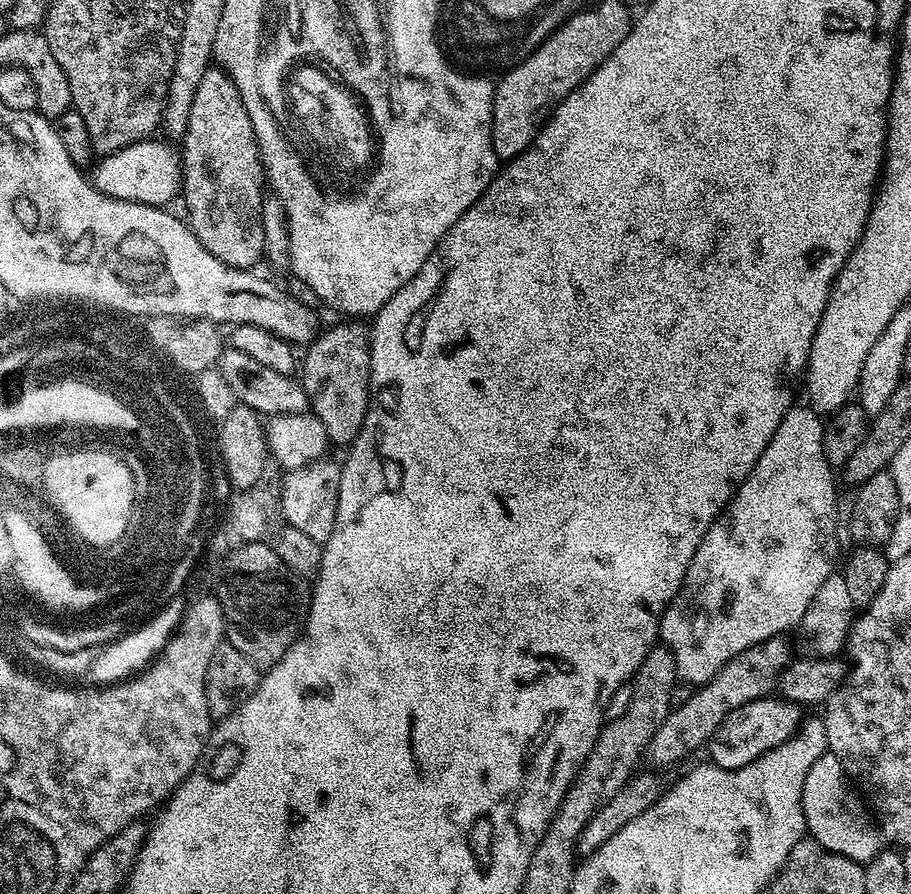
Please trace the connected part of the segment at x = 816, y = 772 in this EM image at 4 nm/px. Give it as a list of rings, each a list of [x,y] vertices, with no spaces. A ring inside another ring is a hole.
[[[824,752],[822,758],[818,758],[818,762],[814,762],[814,766],[810,766],[806,773],[806,782],[802,786],[802,810],[807,835],[834,854],[867,862],[885,851],[884,833],[876,823],[873,813],[866,807],[865,801],[858,795],[842,762],[838,762],[832,752]]]

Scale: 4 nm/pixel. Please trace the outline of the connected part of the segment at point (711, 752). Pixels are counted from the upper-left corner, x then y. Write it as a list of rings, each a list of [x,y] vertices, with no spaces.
[[[765,698],[746,702],[738,706],[730,714],[722,718],[718,730],[709,738],[706,745],[707,759],[719,768],[741,768],[747,763],[754,762],[755,759],[767,751],[774,750],[794,736],[800,730],[802,723],[801,705],[792,703],[783,698]]]

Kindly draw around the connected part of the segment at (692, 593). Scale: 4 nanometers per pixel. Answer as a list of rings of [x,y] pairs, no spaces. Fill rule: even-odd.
[[[789,408],[782,422],[778,422],[778,430],[766,450],[762,450],[762,458],[758,458],[754,470],[750,470],[731,502],[712,523],[706,538],[702,538],[686,570],[684,585],[660,619],[659,639],[674,654],[677,677],[689,686],[714,678],[742,650],[788,634],[792,624],[803,625],[814,594],[837,571],[840,536],[836,533],[834,468],[824,453],[825,421],[815,411],[804,408]]]

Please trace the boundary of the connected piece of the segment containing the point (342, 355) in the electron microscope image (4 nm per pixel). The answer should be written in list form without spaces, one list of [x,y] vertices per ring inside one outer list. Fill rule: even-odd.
[[[340,322],[344,324],[336,324],[333,328],[328,328],[319,333],[316,339],[307,345],[306,351],[302,356],[302,383],[308,402],[310,412],[318,418],[318,422],[322,422],[322,426],[326,426],[326,434],[329,441],[333,445],[344,444],[350,446],[358,438],[358,434],[362,430],[362,422],[366,418],[366,410],[368,409],[368,383],[370,382],[370,332],[367,327],[364,328],[360,322]]]

